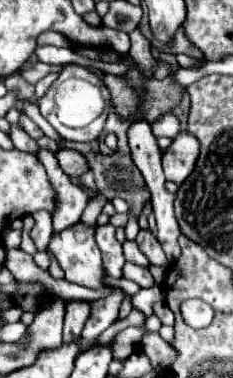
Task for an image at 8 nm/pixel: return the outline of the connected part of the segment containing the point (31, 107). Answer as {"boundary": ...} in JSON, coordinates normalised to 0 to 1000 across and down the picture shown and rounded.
{"boundary":[[[103,265],[99,296],[189,349],[189,354],[236,373],[262,373],[270,365],[223,339],[223,333],[176,304],[155,275]]]}

